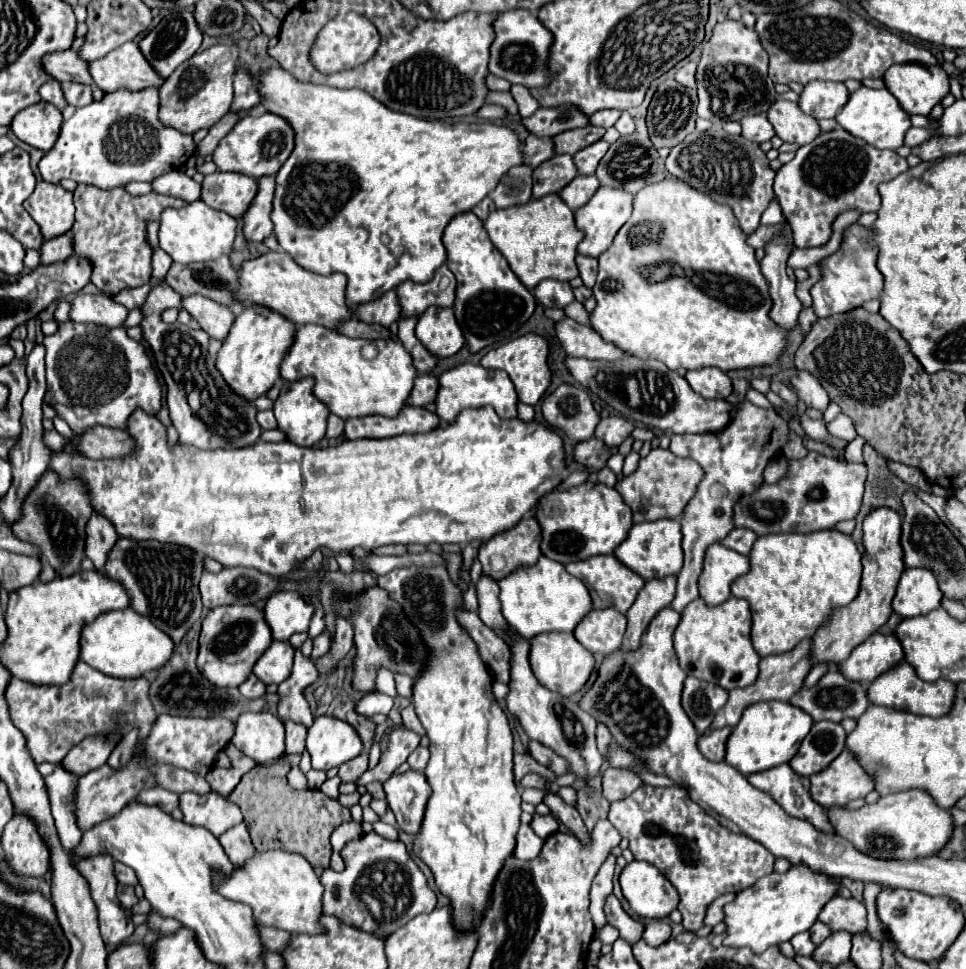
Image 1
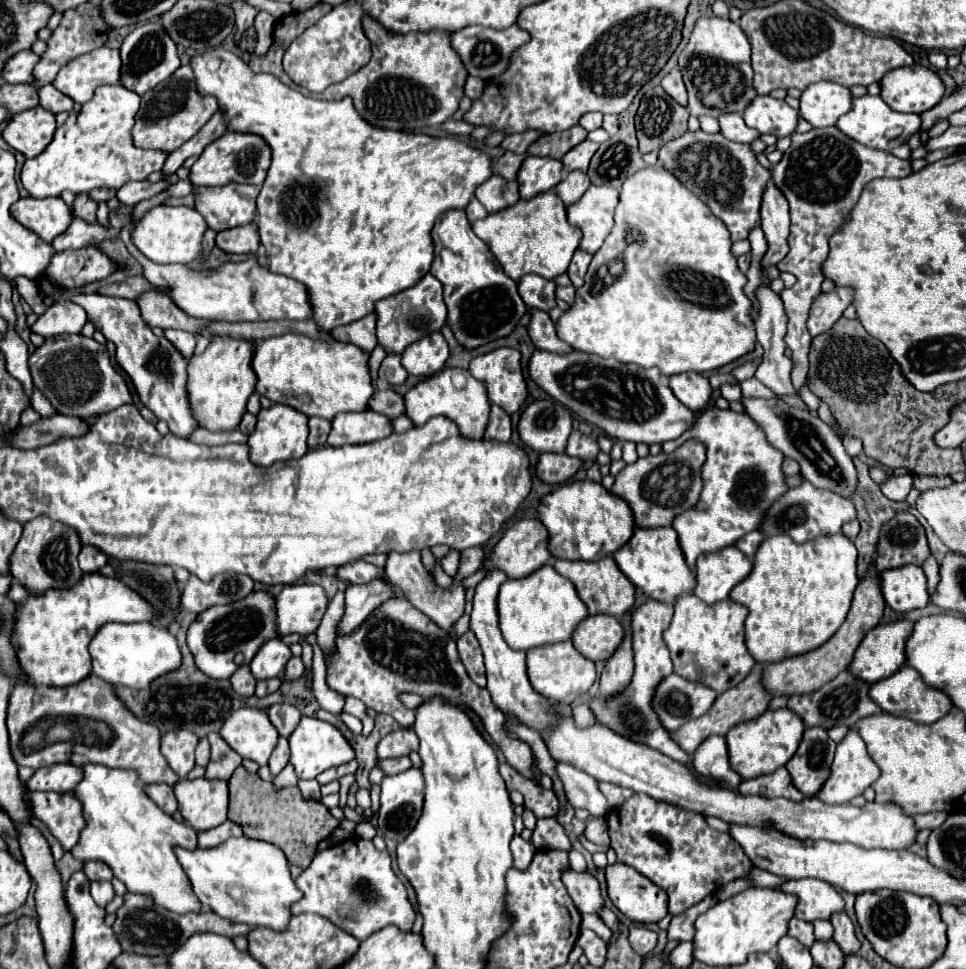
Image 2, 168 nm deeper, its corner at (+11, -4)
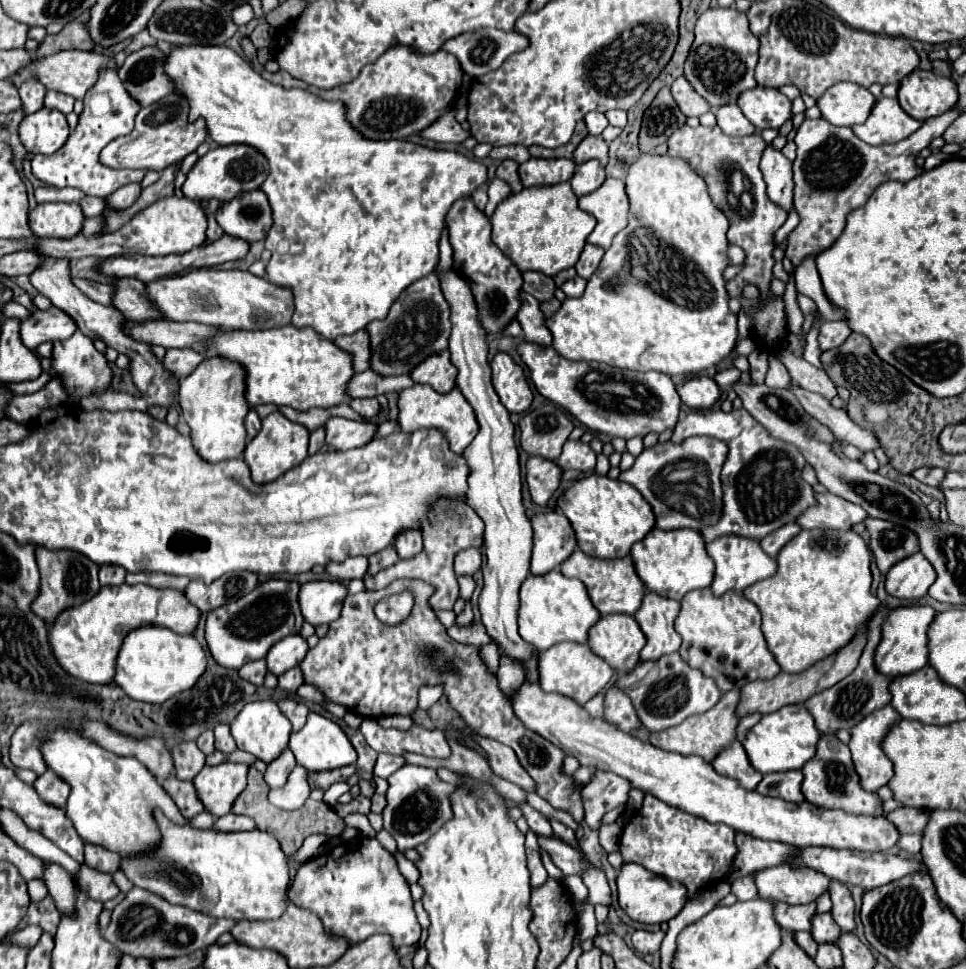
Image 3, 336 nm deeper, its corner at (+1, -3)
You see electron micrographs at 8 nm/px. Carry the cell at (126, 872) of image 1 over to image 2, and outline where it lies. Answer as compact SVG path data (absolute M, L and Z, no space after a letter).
M93 860L83 864L83 872L85 872L85 876L89 880L111 880L113 878L113 872L111 872L111 868L107 864L93 862Z

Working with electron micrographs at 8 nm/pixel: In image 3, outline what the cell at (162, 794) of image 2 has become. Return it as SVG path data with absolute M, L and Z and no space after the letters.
M169 777L163 781L163 789L171 795L175 805L179 807L181 815L191 819L203 811L203 803L195 795L195 787L191 781L181 781L177 777Z

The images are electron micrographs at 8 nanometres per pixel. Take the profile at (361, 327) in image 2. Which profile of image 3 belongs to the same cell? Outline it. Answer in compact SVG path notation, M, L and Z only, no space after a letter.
M367 329L357 331L355 335L341 335L339 339L335 339L335 345L339 345L341 349L345 349L345 351L349 351L349 353L353 355L353 367L355 367L355 373L369 369L371 343L369 343Z

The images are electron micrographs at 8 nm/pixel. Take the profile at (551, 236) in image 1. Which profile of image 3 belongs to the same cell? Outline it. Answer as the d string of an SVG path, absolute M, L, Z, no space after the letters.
M559 183L555 187L531 187L513 193L511 199L497 205L489 221L495 245L519 267L519 271L539 271L549 277L577 263L587 237L595 229L593 215L579 209L569 183Z

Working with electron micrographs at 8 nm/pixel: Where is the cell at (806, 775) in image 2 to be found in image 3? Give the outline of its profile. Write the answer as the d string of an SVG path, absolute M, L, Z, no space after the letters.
M821 735L817 743L817 753L803 765L803 795L809 803L827 809L843 809L855 815L883 815L881 799L875 793L867 793L859 785L859 775L851 763L851 751L835 735Z

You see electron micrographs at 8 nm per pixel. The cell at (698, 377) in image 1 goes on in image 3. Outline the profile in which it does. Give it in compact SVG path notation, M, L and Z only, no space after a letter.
M685 375L677 383L677 393L687 407L709 409L721 395L717 383L705 375Z

